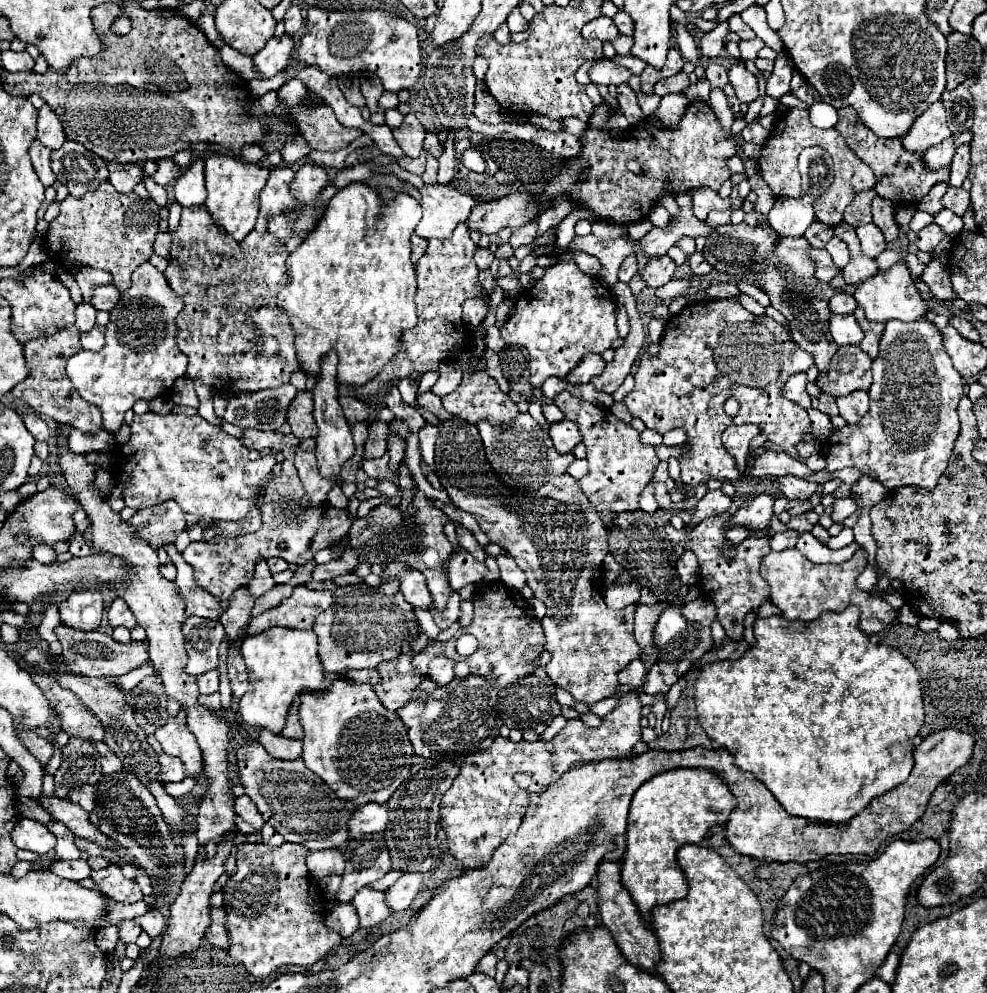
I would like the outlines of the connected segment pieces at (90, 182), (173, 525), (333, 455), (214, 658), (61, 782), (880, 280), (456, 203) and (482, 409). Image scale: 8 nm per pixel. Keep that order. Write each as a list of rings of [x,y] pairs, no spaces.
[[[65,141],[61,149],[51,153],[51,161],[57,181],[77,197],[93,191],[109,177],[107,163],[77,141]]]
[[[165,501],[155,507],[137,511],[129,525],[139,539],[145,539],[153,549],[173,545],[175,537],[185,529],[185,513],[175,501]]]
[[[335,349],[327,351],[321,359],[321,369],[319,373],[315,375],[315,387],[313,387],[313,403],[315,403],[315,409],[313,409],[313,417],[317,421],[317,427],[319,427],[319,435],[317,435],[317,449],[315,449],[315,455],[317,455],[317,465],[319,465],[319,471],[327,477],[333,477],[337,483],[341,483],[339,479],[339,471],[341,471],[341,465],[353,455],[353,435],[351,435],[351,429],[349,429],[349,423],[343,415],[343,409],[339,407],[339,395],[337,395],[337,353]]]
[[[187,617],[183,623],[185,649],[189,655],[187,673],[201,675],[219,665],[219,645],[225,637],[223,625],[213,619],[203,617]]]
[[[69,737],[63,761],[55,773],[55,795],[63,797],[83,785],[95,785],[101,777],[99,753],[89,739]]]
[[[905,259],[897,261],[891,269],[881,271],[875,277],[867,279],[865,283],[857,285],[853,297],[863,307],[863,311],[865,311],[865,315],[867,315],[869,321],[881,321],[881,323],[887,323],[891,319],[919,321],[919,319],[925,319],[929,315],[929,309],[927,309],[923,297],[913,287],[913,279],[909,275],[909,267],[907,267],[907,261]]]
[[[425,185],[419,189],[423,219],[417,235],[423,239],[447,239],[459,223],[465,223],[475,207],[475,197],[451,185]]]
[[[463,369],[463,379],[461,385],[447,397],[443,397],[443,407],[453,413],[455,417],[469,421],[473,425],[477,425],[481,419],[487,419],[493,427],[511,427],[513,419],[519,415],[517,405],[509,399],[509,395],[505,395],[497,381],[493,377],[487,375],[487,371],[481,369],[473,369],[473,371],[465,371]]]

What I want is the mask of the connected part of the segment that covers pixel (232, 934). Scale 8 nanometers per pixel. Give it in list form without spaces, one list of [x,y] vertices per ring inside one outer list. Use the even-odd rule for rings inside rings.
[[[241,843],[239,845],[239,853],[237,853],[237,871],[229,877],[227,885],[225,885],[225,891],[223,891],[223,909],[227,911],[227,929],[229,929],[229,939],[231,939],[231,945],[229,945],[229,955],[243,963],[247,973],[255,975],[255,977],[267,977],[269,973],[273,973],[277,967],[281,965],[311,965],[315,961],[319,961],[321,957],[327,955],[329,949],[341,945],[341,935],[333,929],[329,929],[323,921],[325,921],[325,909],[323,909],[323,903],[321,899],[309,899],[309,887],[311,887],[311,875],[309,875],[309,869],[305,865],[305,847],[299,845],[299,843],[283,843],[279,847],[271,847],[267,843]]]

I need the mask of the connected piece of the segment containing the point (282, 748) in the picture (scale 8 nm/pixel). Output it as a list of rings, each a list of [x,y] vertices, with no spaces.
[[[263,729],[259,735],[259,743],[271,753],[275,759],[299,759],[301,757],[301,741],[287,739],[283,735],[273,735],[271,731]]]

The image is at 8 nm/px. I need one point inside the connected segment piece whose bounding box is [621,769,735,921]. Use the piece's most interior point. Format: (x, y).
(678, 807)

